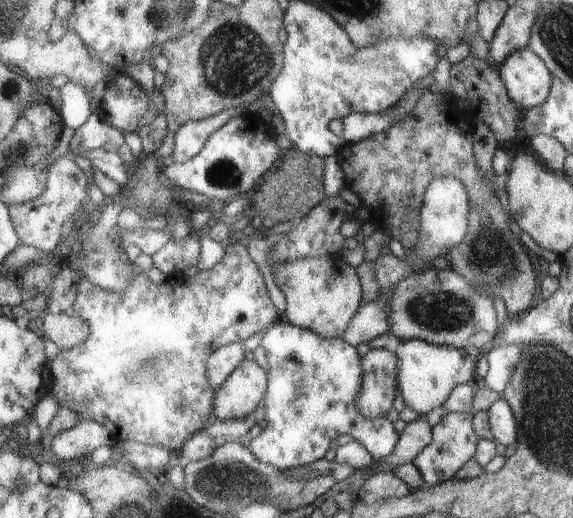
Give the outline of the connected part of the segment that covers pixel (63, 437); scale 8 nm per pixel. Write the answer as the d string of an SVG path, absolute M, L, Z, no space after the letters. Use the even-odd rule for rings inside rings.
M82 420L75 427L49 437L46 444L49 444L55 456L60 460L80 460L87 456L89 452L94 452L101 446L113 446L116 438L112 433L99 422Z

